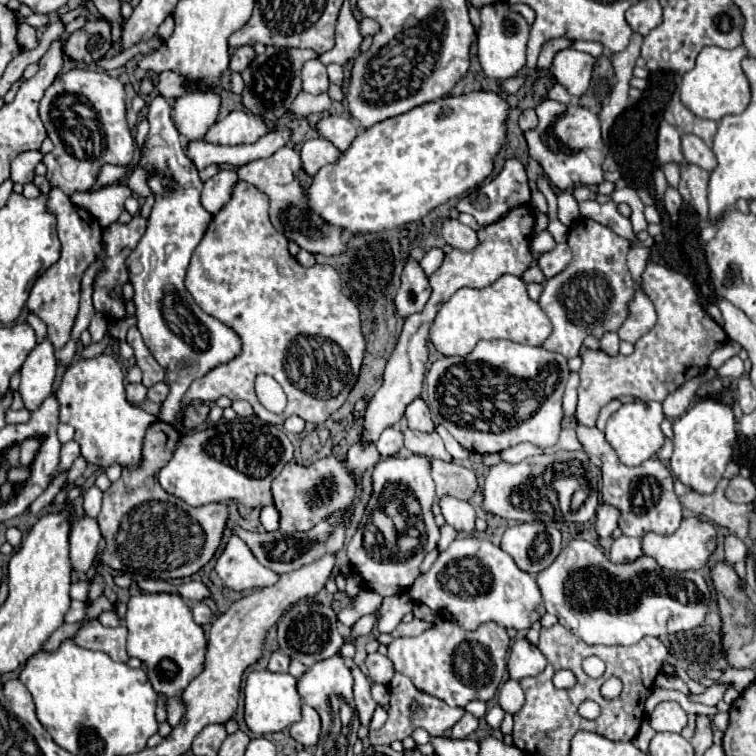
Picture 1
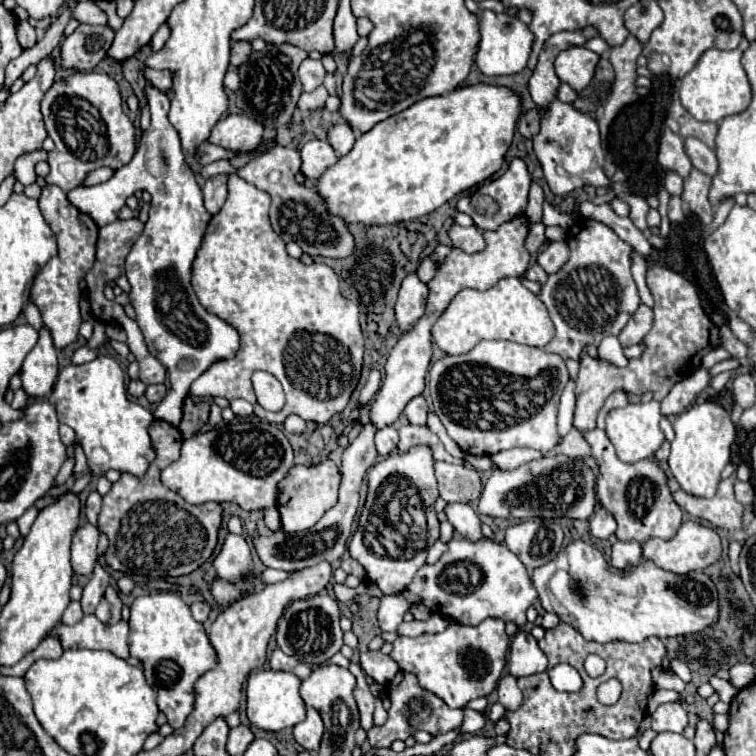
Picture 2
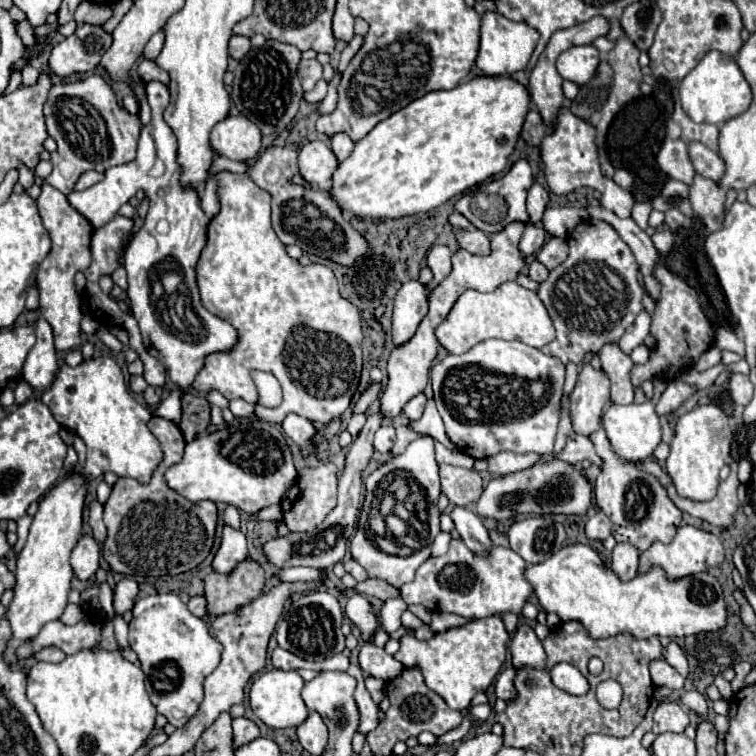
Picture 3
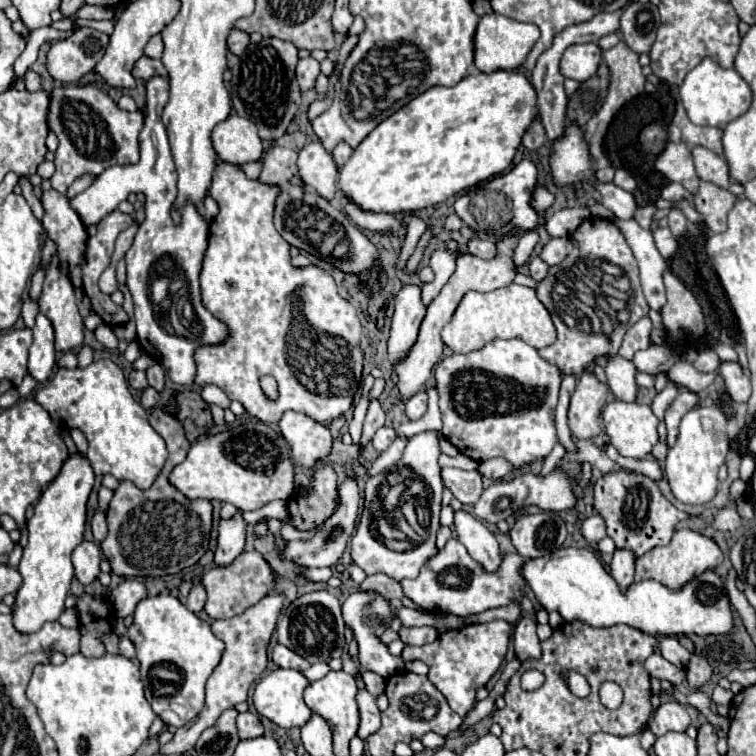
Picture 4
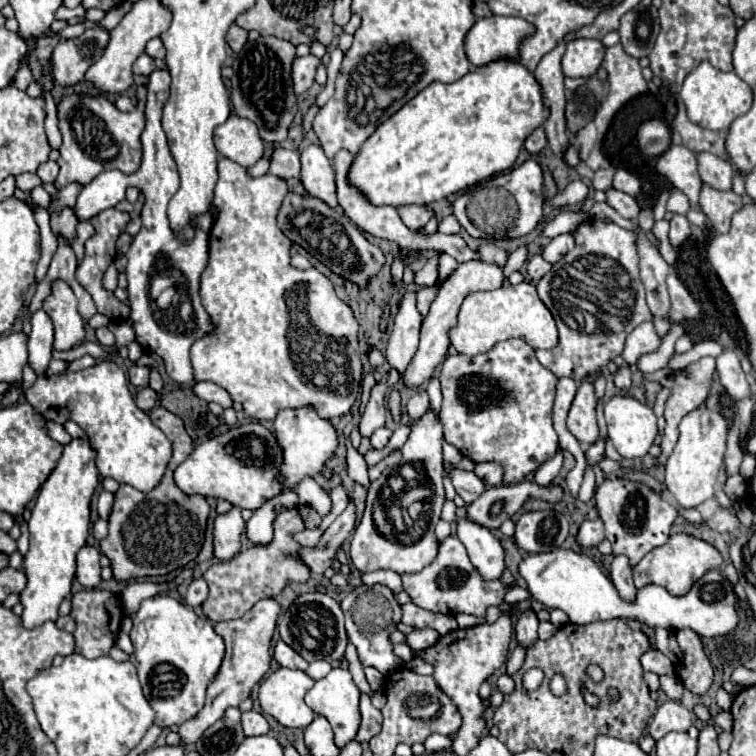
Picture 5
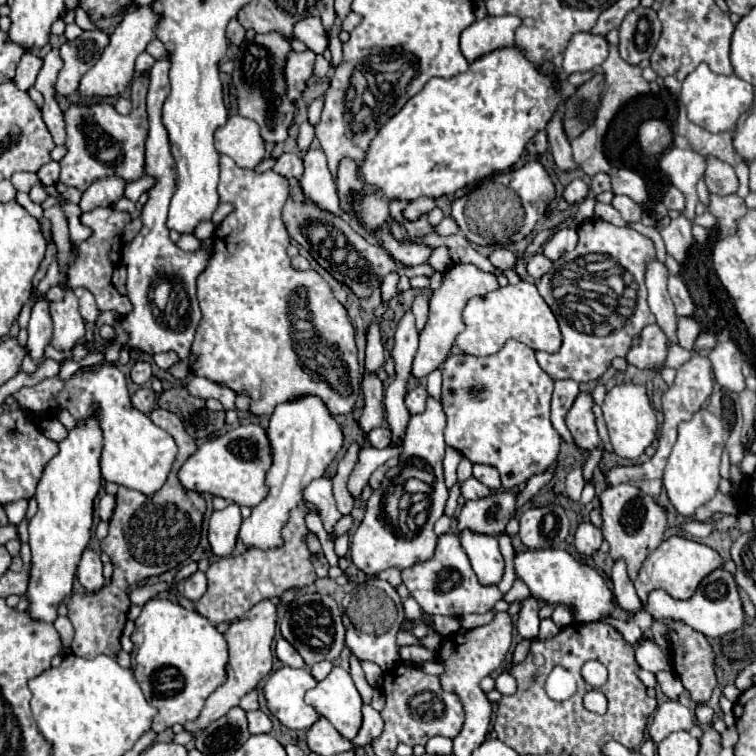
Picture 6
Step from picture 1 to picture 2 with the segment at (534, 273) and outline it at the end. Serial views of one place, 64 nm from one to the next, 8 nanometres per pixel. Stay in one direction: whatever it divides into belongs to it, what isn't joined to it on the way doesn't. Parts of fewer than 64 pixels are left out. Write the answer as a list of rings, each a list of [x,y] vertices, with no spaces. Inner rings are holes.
[[[532,264],[532,266],[528,268],[528,272],[526,272],[526,278],[528,278],[528,280],[534,280],[534,282],[544,284],[544,282],[546,282],[546,278],[548,278],[548,274],[544,272],[544,268],[542,268],[540,264]]]

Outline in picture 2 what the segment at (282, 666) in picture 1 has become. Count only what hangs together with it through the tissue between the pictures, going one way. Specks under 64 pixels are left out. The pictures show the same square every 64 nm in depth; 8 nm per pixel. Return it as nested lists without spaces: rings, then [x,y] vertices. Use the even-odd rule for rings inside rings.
[[[276,648],[276,650],[272,652],[272,656],[270,656],[270,666],[272,666],[272,670],[294,670],[294,666],[296,666],[298,662],[300,662],[298,658],[284,654],[280,648]]]

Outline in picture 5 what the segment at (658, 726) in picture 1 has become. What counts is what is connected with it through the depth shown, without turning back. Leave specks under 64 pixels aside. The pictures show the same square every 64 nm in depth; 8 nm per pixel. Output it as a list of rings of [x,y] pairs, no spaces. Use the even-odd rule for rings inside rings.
[[[668,700],[664,702],[658,712],[654,714],[652,722],[648,724],[648,734],[654,740],[660,740],[668,732],[686,732],[692,726],[692,714],[680,702]]]

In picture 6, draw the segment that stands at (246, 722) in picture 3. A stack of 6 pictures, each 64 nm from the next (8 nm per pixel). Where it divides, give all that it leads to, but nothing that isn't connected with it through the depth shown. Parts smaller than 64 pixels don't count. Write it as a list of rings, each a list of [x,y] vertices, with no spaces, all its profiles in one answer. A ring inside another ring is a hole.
[[[262,710],[248,712],[246,716],[248,716],[250,734],[262,734],[262,732],[270,732],[272,730],[272,720]]]

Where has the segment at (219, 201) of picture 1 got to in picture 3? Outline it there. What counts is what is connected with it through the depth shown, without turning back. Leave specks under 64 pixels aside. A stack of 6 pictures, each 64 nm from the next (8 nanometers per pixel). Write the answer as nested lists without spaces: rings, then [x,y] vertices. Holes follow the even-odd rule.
[[[210,178],[200,194],[200,204],[202,204],[202,210],[208,218],[214,218],[218,212],[220,212],[220,202],[216,198],[216,182]]]

